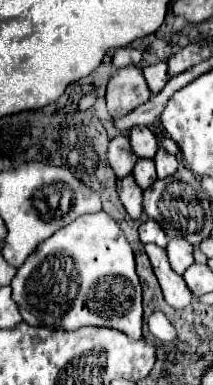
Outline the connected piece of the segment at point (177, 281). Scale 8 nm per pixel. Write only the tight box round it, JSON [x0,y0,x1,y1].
[146,243,192,309]

